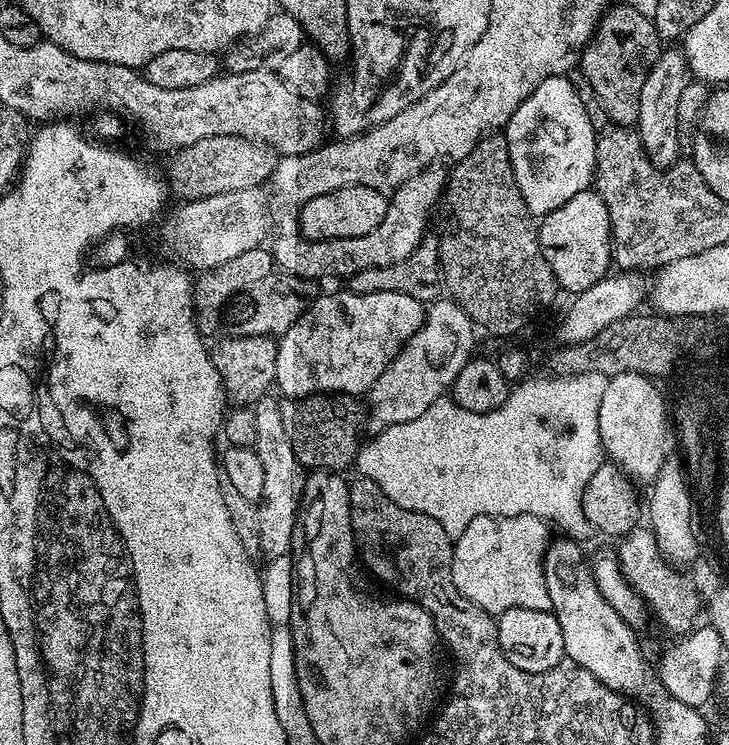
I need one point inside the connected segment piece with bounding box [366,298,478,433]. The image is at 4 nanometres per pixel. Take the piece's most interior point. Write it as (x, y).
(421, 374)

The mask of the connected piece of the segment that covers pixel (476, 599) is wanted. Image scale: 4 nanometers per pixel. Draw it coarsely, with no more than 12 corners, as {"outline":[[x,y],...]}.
{"outline":[[479,516],[452,585],[483,612],[551,612],[541,516]]}

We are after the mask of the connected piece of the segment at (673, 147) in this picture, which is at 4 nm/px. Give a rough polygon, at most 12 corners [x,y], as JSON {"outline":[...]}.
{"outline":[[679,47],[654,62],[638,132],[656,168],[680,158],[678,101],[689,83]]}

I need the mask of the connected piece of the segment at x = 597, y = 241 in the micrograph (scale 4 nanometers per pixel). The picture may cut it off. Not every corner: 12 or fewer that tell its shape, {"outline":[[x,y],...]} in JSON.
{"outline":[[595,190],[538,231],[557,285],[589,290],[613,267],[610,214]]}

